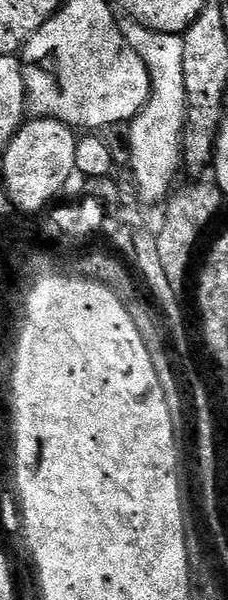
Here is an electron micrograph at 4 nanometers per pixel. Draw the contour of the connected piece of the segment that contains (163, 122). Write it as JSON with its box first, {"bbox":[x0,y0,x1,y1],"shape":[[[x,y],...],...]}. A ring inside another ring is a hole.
{"bbox":[122,17,188,204],"shape":[[[132,17],[123,20],[122,30],[129,45],[138,53],[138,57],[142,57],[152,82],[152,92],[146,105],[127,128],[128,151],[132,154],[130,175],[135,180],[140,198],[145,204],[163,204],[169,198],[173,190],[172,181],[180,171],[180,159],[182,163],[184,150],[184,122],[188,119],[186,73],[182,69],[184,36],[155,31],[153,27],[148,27]]]}

